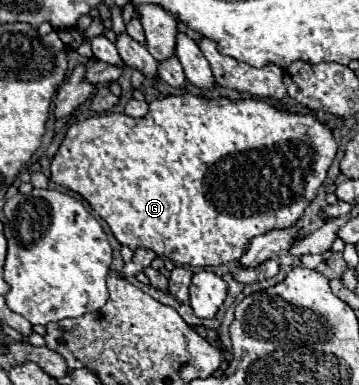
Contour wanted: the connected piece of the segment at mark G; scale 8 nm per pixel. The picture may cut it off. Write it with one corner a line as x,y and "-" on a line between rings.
178,94
178,96
164,96
156,98
150,104
150,112
144,118
130,118
126,114
96,114
92,118
86,118
82,122
76,122
68,128
56,156
52,158
50,164
50,180
62,186
64,190
70,190
78,196
82,196
90,208
110,226
112,234
122,246
128,246
130,250
138,246
152,248
158,256
166,256
168,260
184,266
220,266
230,260
240,260
242,254
248,250
250,240
266,234
268,230
274,228
288,228
292,226
306,206
314,200
318,188
326,180
328,168
332,160
336,158
338,144
330,132
330,128
320,122
312,114
298,114
298,112
288,112
280,110
266,100
260,98
244,98
244,100
230,100
230,98
218,98
210,100
204,96
194,96
194,94

